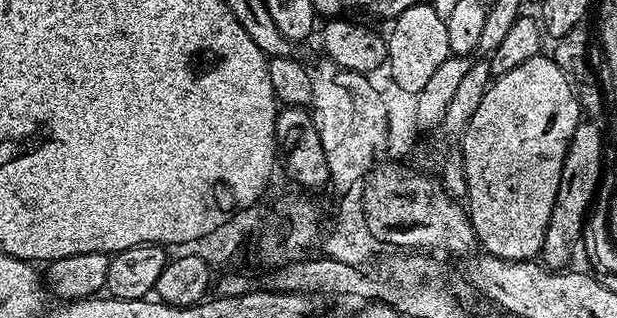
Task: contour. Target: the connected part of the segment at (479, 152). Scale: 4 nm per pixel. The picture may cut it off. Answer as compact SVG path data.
M550 55L529 58L487 85L481 106L461 132L468 182L465 204L484 253L506 260L540 255L567 147L579 123L578 100Z

